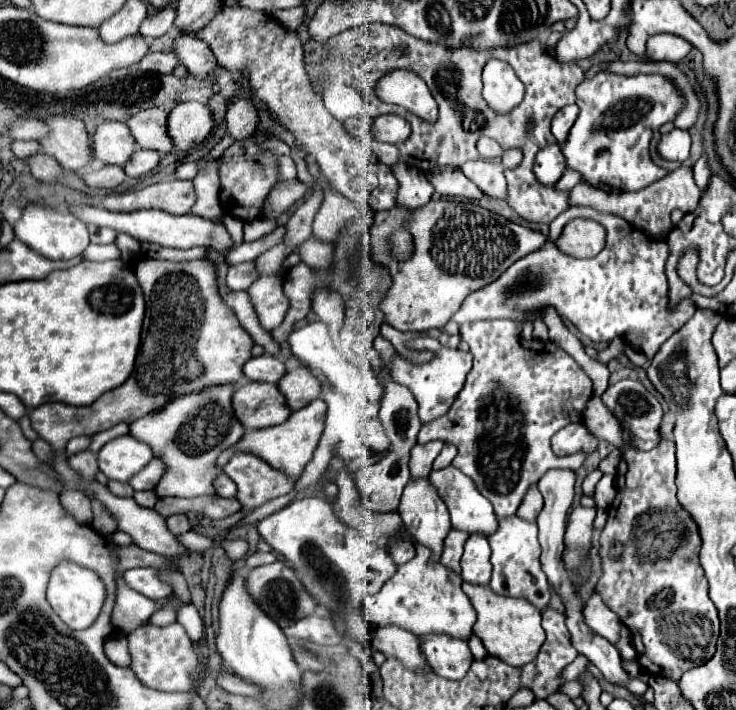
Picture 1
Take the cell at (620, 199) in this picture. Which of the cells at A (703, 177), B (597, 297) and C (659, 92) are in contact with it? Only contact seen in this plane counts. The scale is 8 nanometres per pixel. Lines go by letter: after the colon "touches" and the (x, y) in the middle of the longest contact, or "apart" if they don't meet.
A: touches (694, 181)
B: touches (617, 215)
C: touches (624, 190)

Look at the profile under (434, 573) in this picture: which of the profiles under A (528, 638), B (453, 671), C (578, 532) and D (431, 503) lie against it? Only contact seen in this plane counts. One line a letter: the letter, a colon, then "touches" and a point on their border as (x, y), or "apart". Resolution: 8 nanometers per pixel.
A: touches (471, 605)
B: touches (445, 634)
C: apart
D: touches (429, 549)

